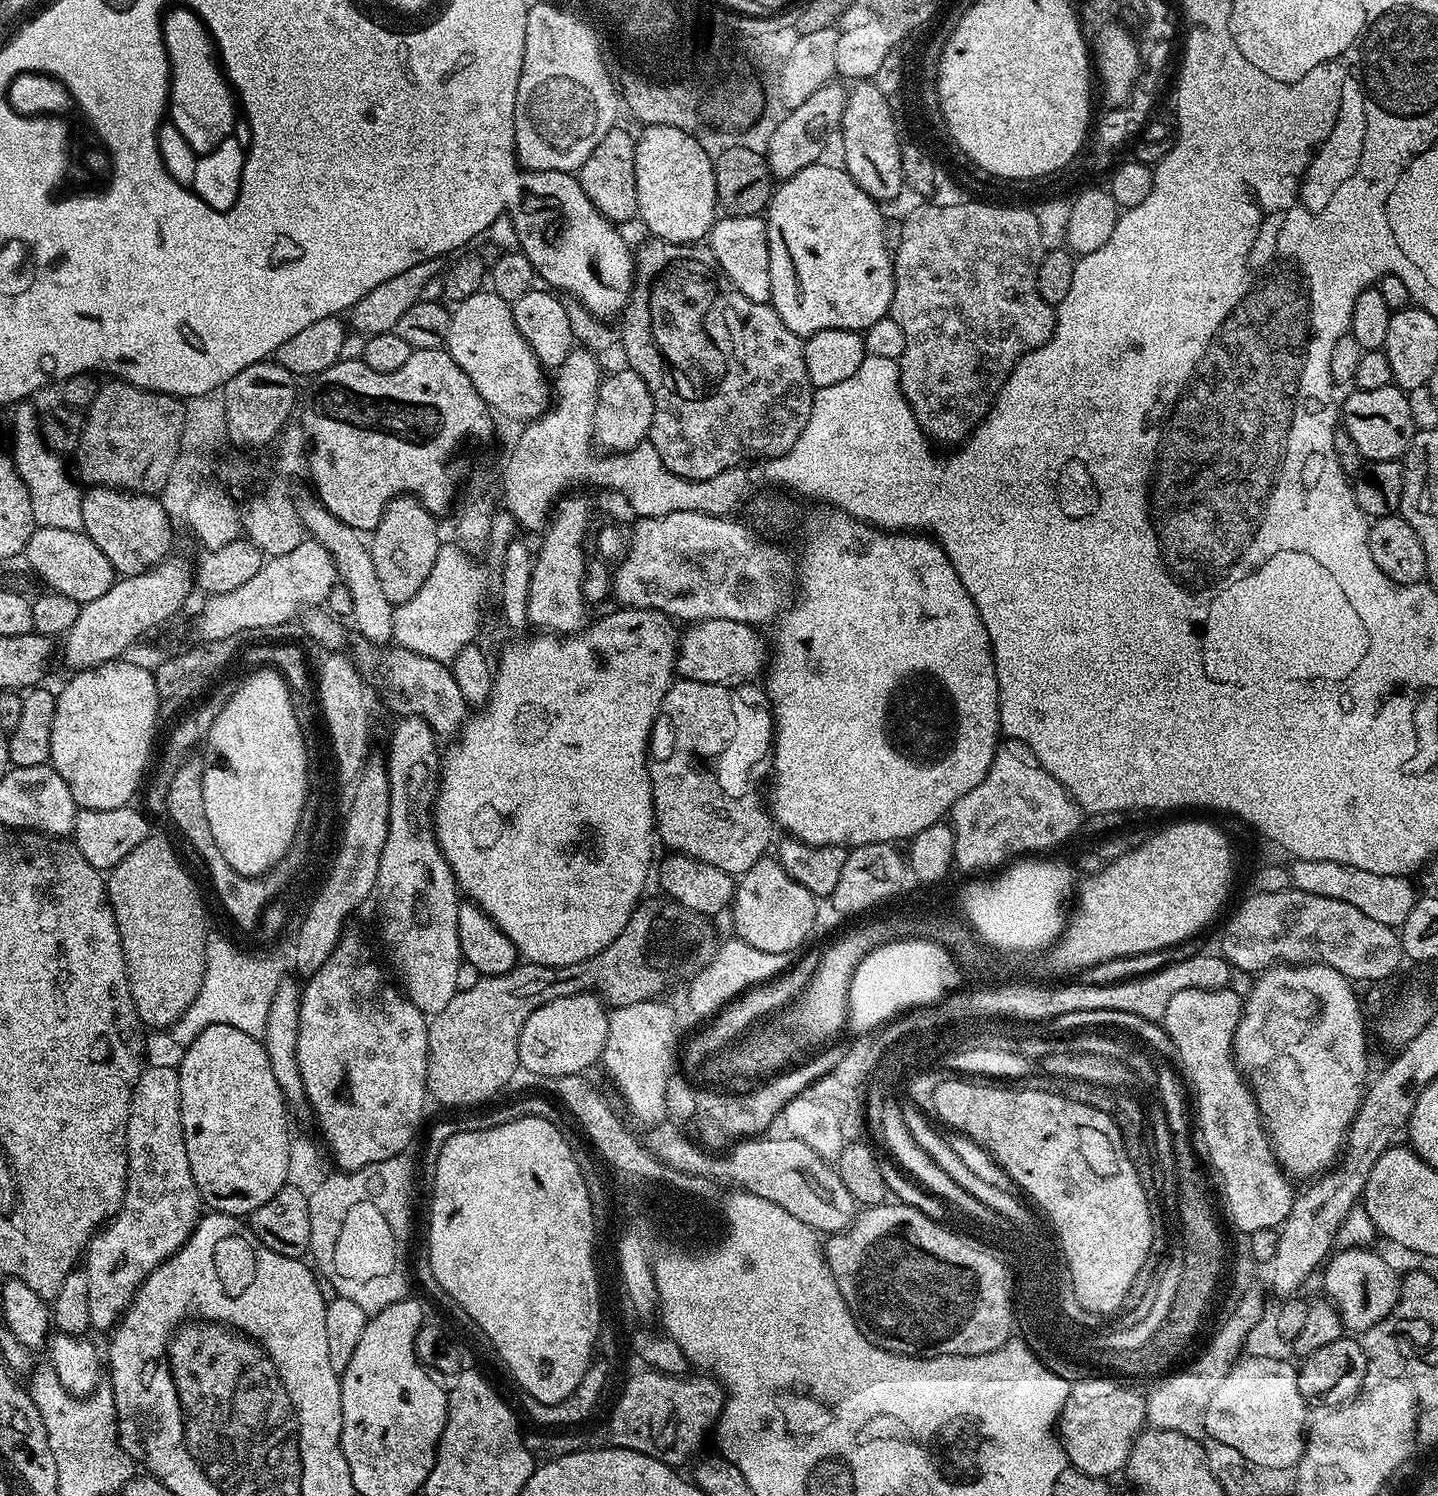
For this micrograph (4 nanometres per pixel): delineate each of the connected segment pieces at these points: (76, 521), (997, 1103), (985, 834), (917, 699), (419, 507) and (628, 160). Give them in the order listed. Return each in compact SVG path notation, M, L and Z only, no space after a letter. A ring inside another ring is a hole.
M20 401L14 407L12 418L14 420L14 450L12 457L19 476L28 488L31 496L31 505L34 509L34 518L39 528L81 531L84 527L82 518L83 491L79 483L66 472L65 462L58 454L48 452L46 444L41 439L32 439L30 436L30 405L29 401Z
M968 1078L956 1079L949 1079L946 1084L948 1090L952 1089L952 1099L944 1104L946 1119L955 1124L957 1132L965 1127L973 1145L985 1144L993 1158L1008 1171L1013 1180L1011 1183L1029 1201L1032 1199L1031 1203L1037 1209L1040 1207L1048 1215L1058 1247L1068 1264L1074 1294L1082 1307L1097 1317L1118 1311L1136 1275L1154 1252L1148 1245L1148 1212L1144 1212L1144 1196L1140 1196L1140 1184L1136 1184L1136 1176L1132 1176L1128 1151L1120 1152L1124 1139L1118 1126L1102 1110L1077 1100L1067 1100L1059 1091L1043 1087L991 1088L988 1084L971 1084Z
M1001 739L990 762L990 770L986 770L986 778L982 778L970 794L962 794L952 807L950 823L954 834L955 867L964 872L974 872L970 874L992 874L1021 858L1051 853L1048 852L1051 848L1066 843L1083 826L1084 819L1084 809L1040 765L1035 754L1021 740Z
M928 668L904 672L904 676L892 684L892 692L888 692L880 732L884 732L884 744L888 744L900 760L908 760L912 768L932 768L932 764L948 760L956 748L956 740L960 740L960 704L956 704L952 688L948 688L936 672L928 672Z
M405 494L396 496L388 504L387 512L371 533L370 551L374 562L374 574L378 574L382 591L393 606L406 603L429 577L442 543L436 520L434 513L426 510L418 496Z
M623 126L612 128L610 134L606 134L606 138L602 138L602 142L598 142L598 146L594 146L594 150L590 153L590 158L586 158L586 162L582 162L582 166L578 169L578 179L581 186L588 191L588 196L596 203L596 211L609 222L632 219L635 221L637 219L636 142L637 137L635 135L631 136Z

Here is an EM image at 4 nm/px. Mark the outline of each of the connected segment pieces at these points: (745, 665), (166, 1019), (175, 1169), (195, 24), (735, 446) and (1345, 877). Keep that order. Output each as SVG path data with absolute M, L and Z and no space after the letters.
M701 620L695 627L692 637L679 645L674 669L677 677L704 683L725 679L731 685L756 680L755 676L763 670L770 648L764 645L753 625L734 620Z
M150 834L145 840L138 842L138 846L134 846L134 850L130 850L130 854L126 854L126 858L122 858L122 862L118 862L112 867L106 876L106 887L108 889L108 904L112 908L112 913L118 926L124 965L128 971L130 994L132 995L132 1001L136 1007L136 1013L141 1025L148 1030L151 1030L151 1028L171 1029L172 1025L182 1018L184 1011L192 1005L194 998L198 998L198 990L202 986L202 978L206 974L206 942L210 935L210 929L208 929L208 912L204 909L204 896L200 893L200 888L196 885L195 878L184 869L184 864L180 861L180 856L176 853L175 846L166 837L156 836L156 834Z
M164 1064L145 1067L132 1091L132 1105L128 1111L128 1183L124 1185L124 1200L116 1215L92 1237L86 1249L89 1318L93 1329L108 1330L115 1325L122 1315L121 1305L131 1301L136 1289L150 1273L188 1241L188 1234L195 1230L201 1215L200 1191L194 1182L194 1174L190 1174L190 1158L186 1158L184 1127L180 1117L179 1071Z
M184 8L178 9L176 16L169 11L162 20L162 41L164 40L165 48L163 51L166 53L170 73L170 122L197 154L208 153L218 147L224 139L233 135L233 128L238 123L238 104L234 99L233 89L218 63L214 41L208 29L200 32L203 26L203 21L194 12Z
M653 239L653 240L652 240L652 241L651 241L651 243L652 243L652 244L648 244L648 245L646 245L646 246L645 246L645 248L644 248L644 249L642 249L642 250L641 250L641 252L640 252L640 256L639 256L639 252L638 252L638 259L637 259L637 260L636 260L636 261L635 261L635 264L634 264L634 283L633 283L633 286L632 286L632 290L631 290L631 293L630 293L630 295L629 295L629 298L628 298L628 306L627 306L627 309L626 309L626 317L627 317L627 316L628 316L628 321L626 321L626 322L625 322L625 324L624 324L624 356L625 356L625 358L626 358L626 359L628 359L628 360L625 360L625 361L626 361L626 364L627 364L627 367L630 367L630 368L632 368L632 369L633 369L633 370L635 370L635 372L637 372L637 374L639 374L639 375L640 375L640 376L641 376L641 378L642 378L642 379L643 379L643 380L644 380L644 381L645 381L645 382L646 382L646 386L650 386L650 394L651 394L651 395L652 395L652 397L653 397L653 398L654 398L654 418L653 418L653 419L652 419L652 425L651 425L651 426L650 426L650 430L649 430L649 431L648 431L648 440L649 440L649 441L650 441L650 443L651 443L651 444L652 444L652 445L653 445L653 446L654 446L654 450L658 450L658 458L662 458L662 462L666 462L666 470L670 470L670 471L671 471L671 472L673 472L673 473L674 473L674 474L678 474L678 475L679 475L679 476L681 476L681 477L682 477L682 478L686 478L686 479L687 479L687 480L714 480L714 479L715 479L715 478L716 478L716 476L717 476L717 475L718 475L718 474L722 474L722 473L723 473L723 472L725 472L725 471L726 471L726 470L730 470L730 469L731 469L731 468L733 468L733 467L734 467L734 466L740 466L740 465L743 465L743 464L744 464L744 463L745 463L745 462L748 462L748 461L744 461L744 460L756 460L756 459L758 459L758 458L759 458L759 456L764 456L764 457L763 457L763 458L779 458L779 457L781 457L781 456L785 456L785 455L787 455L787 453L788 453L788 452L789 452L789 450L790 450L790 449L792 449L792 447L793 447L793 446L794 446L794 442L798 442L798 434L802 434L802 430L806 430L806 422L807 422L807 421L808 421L808 419L809 419L809 418L810 418L810 408L811 408L811 406L812 406L812 393L813 393L813 391L814 391L814 389L813 389L813 386L812 386L812 383L811 383L811 382L810 382L810 378L809 378L809 377L808 377L808 375L807 375L807 374L806 374L806 358L805 358L805 357L804 357L804 340L803 340L803 339L801 339L801 337L799 337L799 336L796 336L796 335L795 335L795 334L794 334L794 330L790 330L790 326L786 326L786 322L782 322L782 318L781 318L781 317L780 317L780 315L779 315L779 314L777 314L777 312L776 312L776 309L775 309L775 308L773 308L773 307L772 307L772 305L771 305L771 303L766 303L766 304L763 304L763 303L762 303L762 302L750 302L750 298L746 298L746 294L742 294L742 293L741 293L741 292L740 292L740 291L739 291L739 290L738 290L738 289L737 289L737 288L736 288L736 287L735 287L735 286L733 286L733 285L732 285L732 283L731 283L731 282L730 282L730 278L726 278L726 274L725 274L725 273L724 273L724 271L723 271L723 270L722 270L722 266L721 266L721 265L720 265L720 263L719 263L719 262L718 262L718 258L714 258L714 254L713 254L713 253L712 253L712 249L711 249L711 247L708 247L708 246L705 246L705 245L704 245L704 244L703 244L703 243L700 243L700 242L697 242L697 243L694 243L694 244L671 244L671 243L670 243L670 242L666 242L666 241L665 241L665 240L657 240L657 239Z
M1293 859L1291 863L1287 865L1291 887L1306 894L1318 894L1322 898L1348 902L1350 906L1354 906L1354 910L1362 910L1366 918L1374 918L1374 922L1382 922L1394 929L1399 929L1400 924L1406 922L1406 914L1410 914L1418 899L1418 892L1412 889L1409 877L1404 874L1398 876L1370 874L1370 870L1358 870L1345 864L1325 860Z

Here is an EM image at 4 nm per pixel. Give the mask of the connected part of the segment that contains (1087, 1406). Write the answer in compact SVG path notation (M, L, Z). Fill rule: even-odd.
M1099 1375L1086 1384L1073 1383L1068 1386L1066 1402L1060 1411L1058 1435L1060 1445L1064 1447L1064 1459L1071 1467L1077 1468L1082 1474L1090 1474L1101 1478L1112 1478L1115 1472L1123 1473L1128 1466L1132 1448L1146 1425L1141 1419L1140 1407L1130 1400L1127 1391L1117 1389L1112 1383L1105 1383L1107 1375Z

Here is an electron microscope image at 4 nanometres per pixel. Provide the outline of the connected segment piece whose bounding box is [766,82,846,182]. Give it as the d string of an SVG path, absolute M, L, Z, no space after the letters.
M829 82L814 94L810 94L810 98L802 102L802 106L791 109L784 114L780 122L778 120L775 123L768 143L766 159L769 173L777 181L789 180L794 174L798 174L798 170L817 163L823 157L820 155L823 154L824 146L828 142L824 134L831 135L836 119L842 119L844 116L845 99L845 89L840 89L836 82Z

